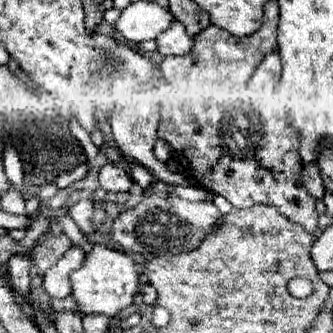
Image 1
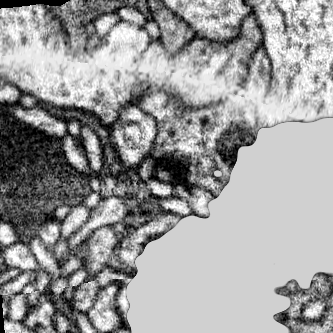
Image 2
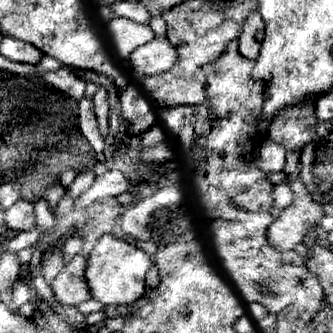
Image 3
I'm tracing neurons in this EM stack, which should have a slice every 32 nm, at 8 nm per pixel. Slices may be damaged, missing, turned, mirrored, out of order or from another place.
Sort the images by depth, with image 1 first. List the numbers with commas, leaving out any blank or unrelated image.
1, 2, 3

